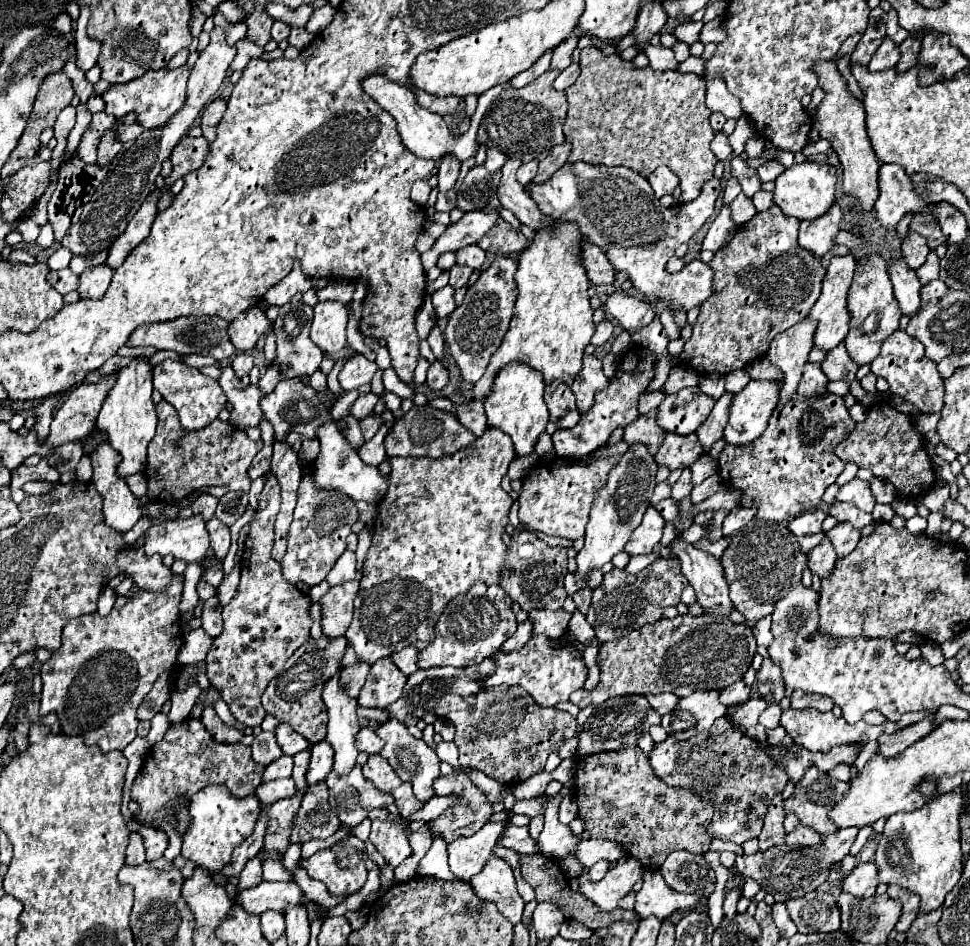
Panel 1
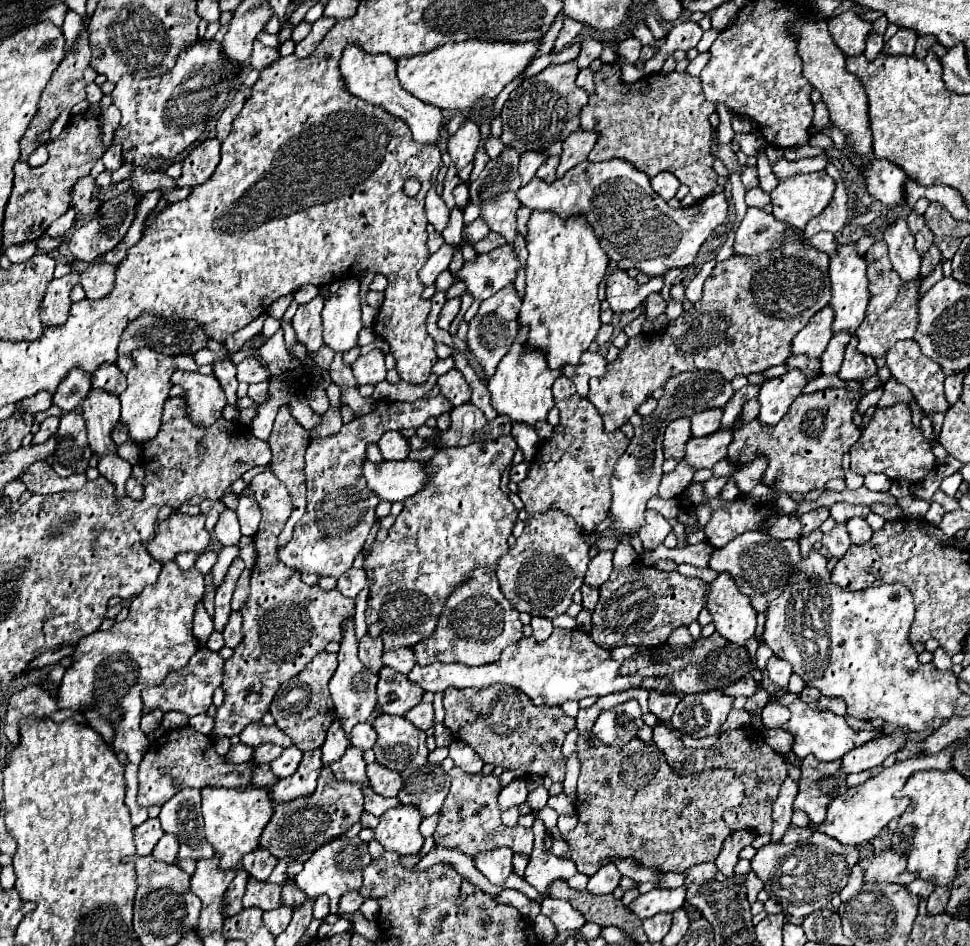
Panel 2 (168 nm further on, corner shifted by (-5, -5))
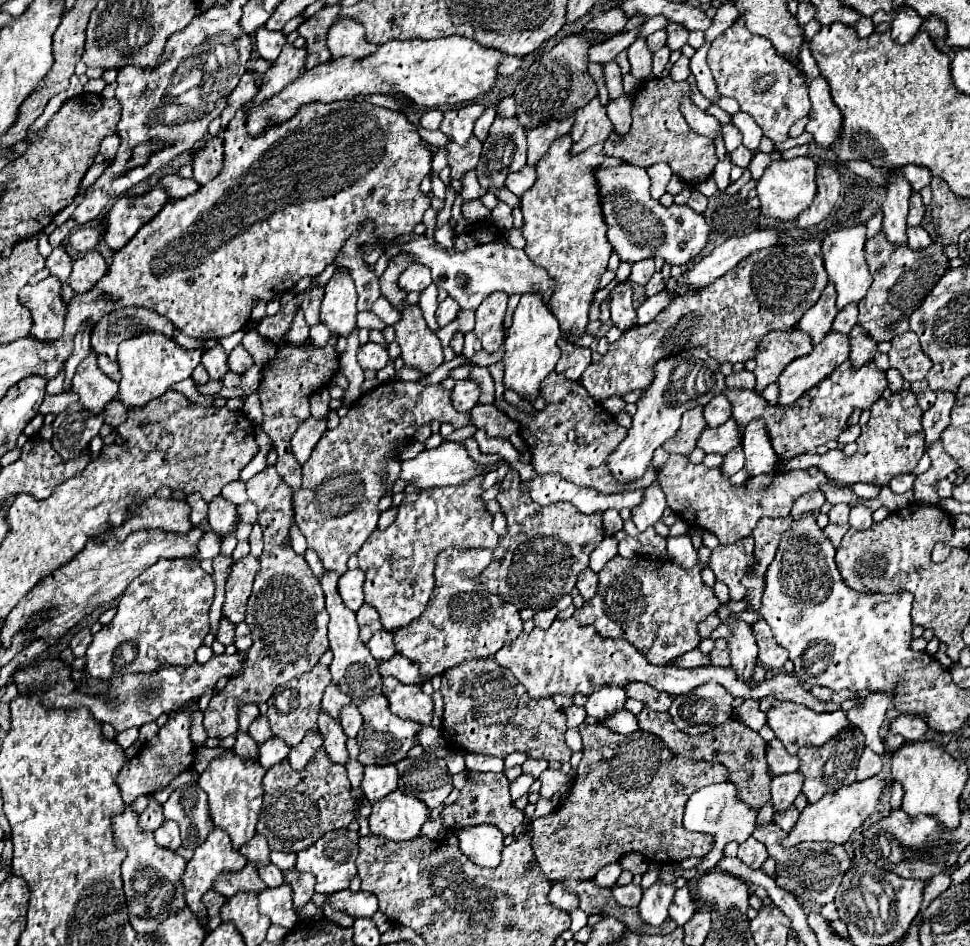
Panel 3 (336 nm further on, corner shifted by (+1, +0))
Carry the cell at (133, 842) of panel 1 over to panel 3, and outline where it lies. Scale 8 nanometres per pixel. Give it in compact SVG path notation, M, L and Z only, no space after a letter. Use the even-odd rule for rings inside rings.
M150 799L148 807L142 811L140 815L140 827L146 831L156 831L160 825L164 823L164 815L162 815L162 805L156 799Z

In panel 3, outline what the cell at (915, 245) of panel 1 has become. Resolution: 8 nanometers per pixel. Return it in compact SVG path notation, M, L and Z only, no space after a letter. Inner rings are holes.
M912 193L912 197L910 197L908 225L912 225L912 227L920 225L920 221L924 219L924 211L926 211L926 207L924 207L924 203L922 203L922 197L920 197L920 193Z

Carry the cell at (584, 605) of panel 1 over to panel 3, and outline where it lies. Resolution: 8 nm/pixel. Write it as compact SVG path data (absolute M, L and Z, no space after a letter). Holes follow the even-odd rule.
M590 567L584 569L578 575L578 583L576 583L576 589L584 597L584 601L588 601L588 599L592 599L596 595L596 587L598 587L598 575Z

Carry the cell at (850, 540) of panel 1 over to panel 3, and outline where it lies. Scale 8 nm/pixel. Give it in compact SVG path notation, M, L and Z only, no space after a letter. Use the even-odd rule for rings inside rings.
M854 505L852 509L850 509L850 527L854 527L854 529L868 529L872 523L874 523L874 519L872 519L872 509L870 507L864 507L864 505Z

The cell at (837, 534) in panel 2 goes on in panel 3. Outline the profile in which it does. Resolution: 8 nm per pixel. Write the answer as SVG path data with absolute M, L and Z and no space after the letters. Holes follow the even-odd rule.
M834 505L830 511L830 523L844 525L848 521L848 511L850 511L848 505Z

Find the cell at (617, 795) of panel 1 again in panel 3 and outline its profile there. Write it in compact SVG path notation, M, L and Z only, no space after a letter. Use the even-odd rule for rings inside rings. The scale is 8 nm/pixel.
M582 723L580 735L584 741L584 757L576 767L576 777L570 785L568 797L554 809L554 813L532 823L534 855L550 881L592 879L602 865L614 863L630 851L636 851L656 863L680 863L686 857L704 857L712 849L714 839L710 835L684 829L682 813L688 797L696 789L726 781L724 765L676 757L660 737L642 729L628 735L618 735L602 723Z

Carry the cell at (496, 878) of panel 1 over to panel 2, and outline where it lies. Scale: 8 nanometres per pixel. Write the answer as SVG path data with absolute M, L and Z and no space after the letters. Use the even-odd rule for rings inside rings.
M496 848L492 852L486 852L486 854L478 854L474 858L476 862L476 868L492 882L492 884L504 884L506 878L514 872L514 866L512 866L512 850L508 848Z

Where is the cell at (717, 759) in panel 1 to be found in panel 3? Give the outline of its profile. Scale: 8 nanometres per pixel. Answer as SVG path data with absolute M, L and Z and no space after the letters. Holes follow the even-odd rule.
M644 707L636 717L638 717L640 729L662 737L674 755L722 763L728 769L726 779L738 787L740 799L744 803L752 805L754 809L762 809L770 801L770 775L768 775L768 765L766 765L766 741L756 731L746 727L744 723L730 719L730 721L716 725L714 729L710 729L702 735L690 737L690 735L682 733L670 719L664 721L664 713L652 711L650 707Z

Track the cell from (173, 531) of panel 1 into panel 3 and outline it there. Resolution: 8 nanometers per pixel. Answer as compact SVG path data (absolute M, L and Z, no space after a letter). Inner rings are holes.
M152 497L150 501L144 501L136 511L130 511L130 517L126 517L122 527L114 529L114 535L122 541L130 531L136 529L164 529L172 533L188 533L192 529L188 513L190 505L186 501Z

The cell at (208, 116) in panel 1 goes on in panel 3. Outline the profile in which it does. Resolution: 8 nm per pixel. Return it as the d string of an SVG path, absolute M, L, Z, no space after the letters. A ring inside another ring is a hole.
M246 71L246 73L240 77L240 83L236 85L236 89L230 93L228 105L226 105L226 109L222 111L222 115L220 115L222 127L228 127L228 123L230 123L232 117L236 115L236 111L238 111L246 101L250 101L256 93L258 93L258 83L256 83L254 75L252 75L250 71Z

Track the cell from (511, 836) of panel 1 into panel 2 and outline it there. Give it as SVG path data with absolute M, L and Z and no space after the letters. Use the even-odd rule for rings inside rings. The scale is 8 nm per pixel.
M452 768L448 772L452 778L450 792L444 800L444 806L440 810L440 820L434 832L434 842L444 848L458 850L466 856L476 856L478 852L488 852L500 846L510 848L516 854L530 854L532 852L532 828L506 828L502 826L501 810L498 806L498 792L500 792L500 780L496 776L482 776L482 774L466 774L460 768Z

